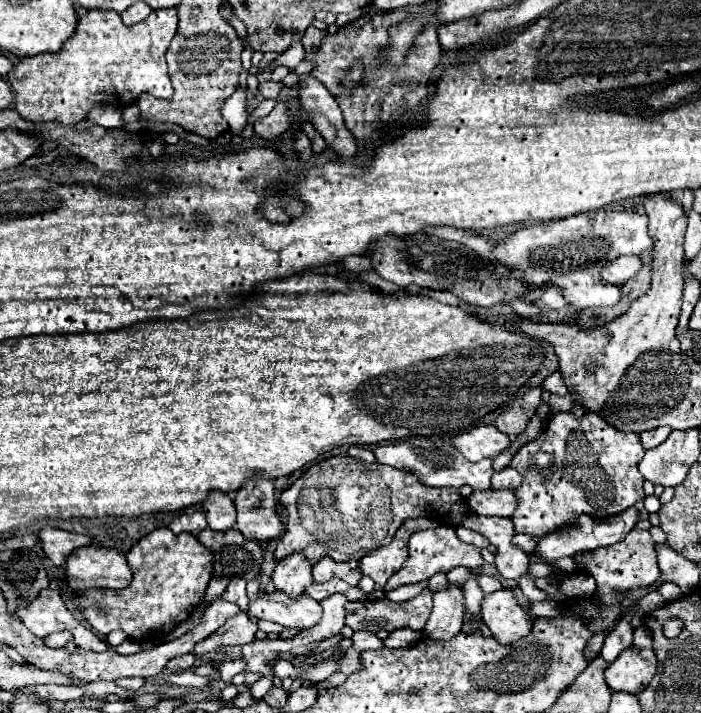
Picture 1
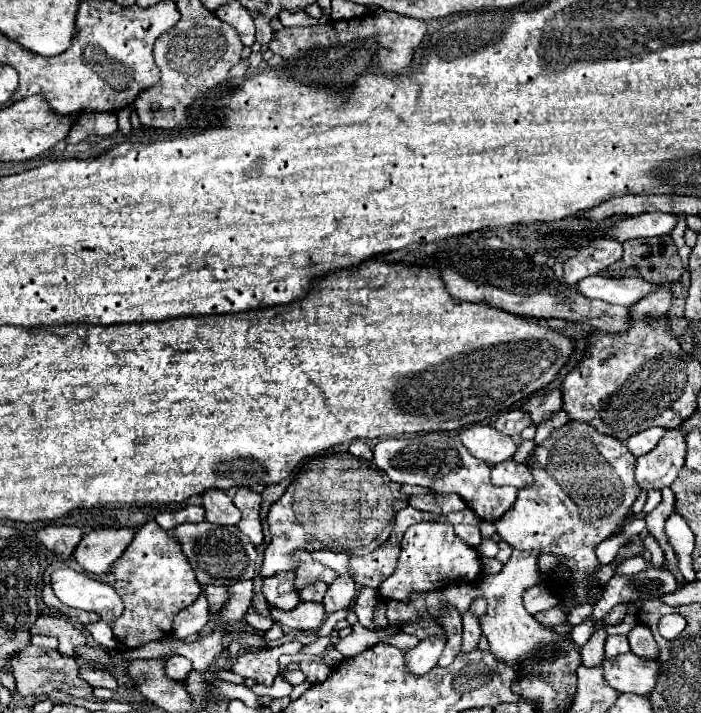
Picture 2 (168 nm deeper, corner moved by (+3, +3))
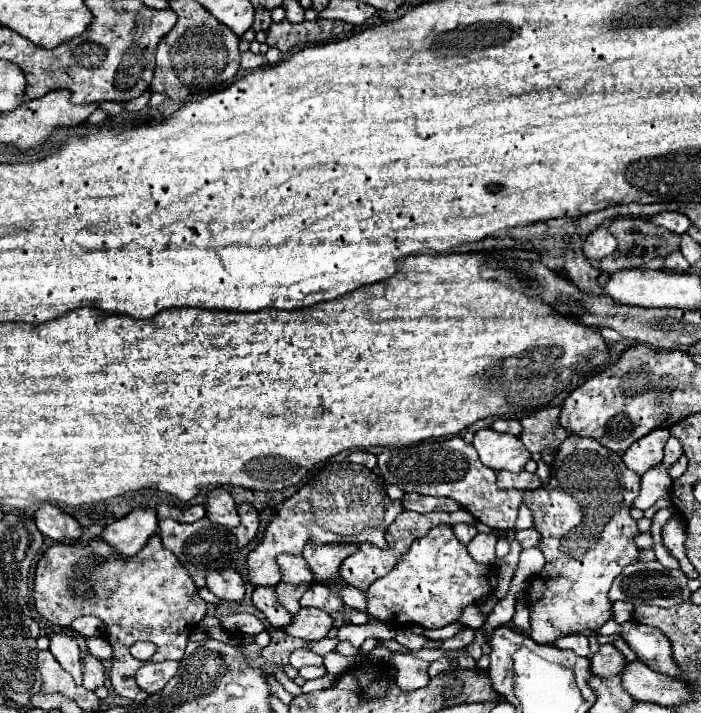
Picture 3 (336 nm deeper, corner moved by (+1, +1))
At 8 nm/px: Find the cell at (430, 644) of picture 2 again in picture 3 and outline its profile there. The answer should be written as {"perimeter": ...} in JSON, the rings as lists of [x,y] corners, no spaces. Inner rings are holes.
{"perimeter":[[[388,652],[388,660],[396,664],[398,674],[396,682],[398,688],[404,692],[412,692],[418,688],[428,686],[428,662],[412,656],[412,654],[402,654],[402,652]]]}

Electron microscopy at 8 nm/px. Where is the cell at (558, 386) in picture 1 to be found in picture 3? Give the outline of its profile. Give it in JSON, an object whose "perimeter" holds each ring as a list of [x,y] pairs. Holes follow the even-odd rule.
{"perimeter":[[[546,406],[536,414],[530,414],[520,420],[522,424],[522,442],[530,452],[552,450],[556,452],[560,444],[568,438],[568,432],[562,430],[560,422],[560,406]]]}

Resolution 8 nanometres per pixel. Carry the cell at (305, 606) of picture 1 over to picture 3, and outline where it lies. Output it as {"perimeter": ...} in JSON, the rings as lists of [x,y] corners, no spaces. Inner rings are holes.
{"perimeter":[[[302,608],[296,618],[292,620],[290,626],[284,628],[286,634],[300,638],[304,642],[318,642],[328,636],[334,620],[330,614],[324,610],[314,610],[314,608]]]}

